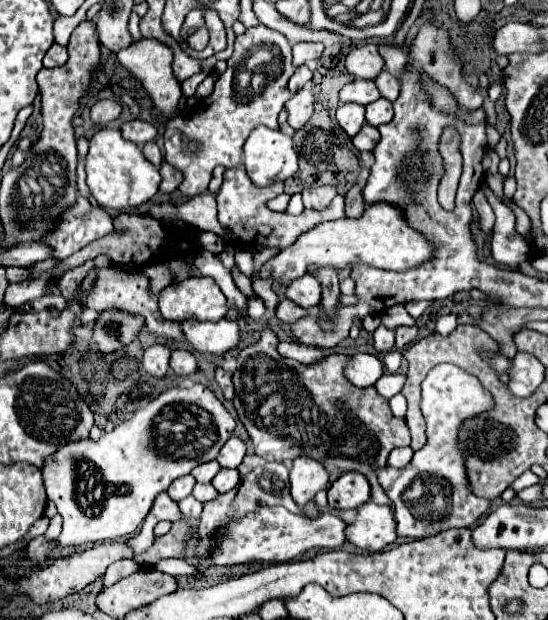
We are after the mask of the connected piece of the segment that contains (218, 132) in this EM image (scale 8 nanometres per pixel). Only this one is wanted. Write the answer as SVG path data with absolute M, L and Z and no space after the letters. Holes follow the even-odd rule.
M260 23L236 37L234 53L228 59L228 69L218 77L212 95L206 97L202 105L196 105L190 113L176 115L166 125L164 159L184 173L184 181L178 187L182 197L194 197L204 193L212 179L212 171L218 165L224 165L226 169L238 167L242 161L242 145L254 127L266 125L270 129L278 129L278 115L284 103L290 99L288 79L292 77L292 73L292 47L282 33L268 29ZM254 75L262 75L266 83L260 91L252 89L250 85L250 79ZM180 133L200 143L198 155L192 157L184 153Z

